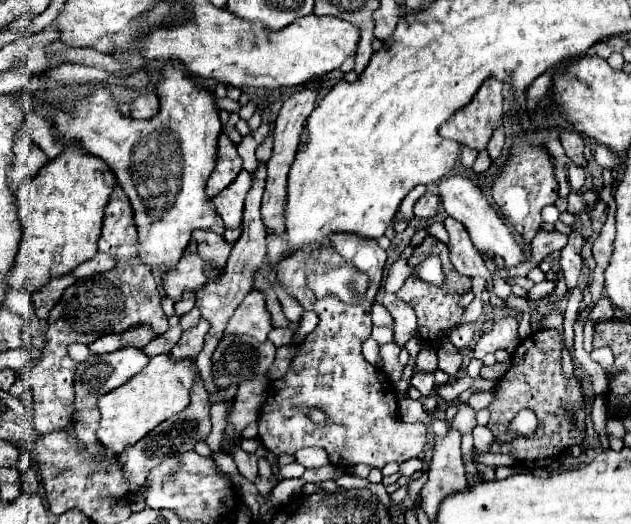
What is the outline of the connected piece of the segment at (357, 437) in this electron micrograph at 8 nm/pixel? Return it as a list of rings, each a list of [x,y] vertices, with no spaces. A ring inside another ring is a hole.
[[[334,234],[332,236],[332,244],[334,248],[348,258],[358,270],[366,272],[370,276],[370,288],[364,294],[360,304],[342,304],[340,300],[318,300],[310,288],[306,288],[306,257],[308,245],[303,246],[295,251],[286,260],[282,260],[282,264],[278,264],[278,280],[282,280],[282,284],[286,284],[286,290],[292,298],[296,298],[300,302],[300,306],[304,310],[312,310],[318,314],[320,322],[316,326],[316,330],[312,334],[306,336],[306,340],[302,342],[302,346],[298,346],[296,356],[290,362],[288,372],[280,378],[274,380],[268,388],[268,398],[266,404],[262,408],[262,414],[258,418],[258,428],[260,428],[260,440],[262,444],[274,452],[276,456],[280,456],[282,452],[294,454],[300,448],[306,446],[318,446],[324,448],[330,456],[330,462],[336,466],[356,466],[356,464],[370,464],[374,468],[382,468],[388,462],[406,462],[410,458],[416,458],[424,446],[426,446],[426,424],[408,424],[402,422],[398,418],[398,402],[396,402],[396,386],[392,382],[392,378],[382,370],[376,368],[372,364],[366,362],[366,358],[362,356],[362,344],[364,340],[370,336],[372,332],[372,320],[370,320],[370,308],[374,304],[374,296],[380,288],[380,280],[382,280],[382,268],[386,264],[386,250],[380,248],[378,242],[374,240],[366,240],[364,236],[358,234]],[[310,410],[322,410],[328,414],[328,424],[326,426],[316,426],[308,414]]]

